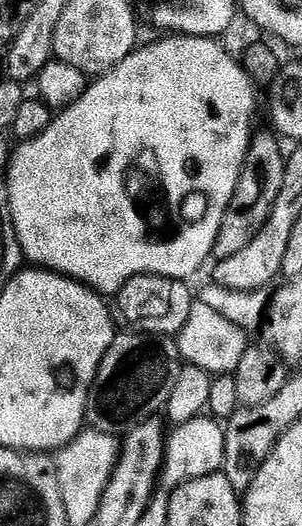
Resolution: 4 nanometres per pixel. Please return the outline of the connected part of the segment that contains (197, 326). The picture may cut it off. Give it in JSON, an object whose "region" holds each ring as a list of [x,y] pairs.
{"region":[[[198,300],[189,301],[183,312],[183,320],[179,322],[171,337],[178,363],[182,367],[194,367],[211,379],[232,375],[249,343],[246,329],[235,325]]]}

